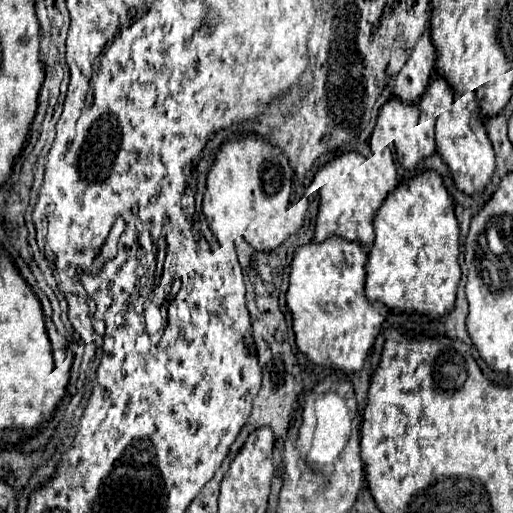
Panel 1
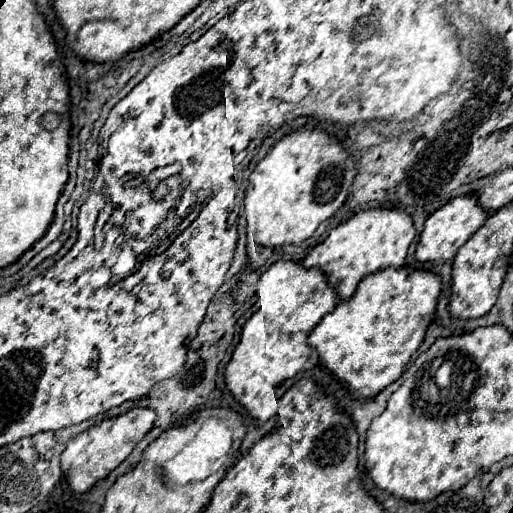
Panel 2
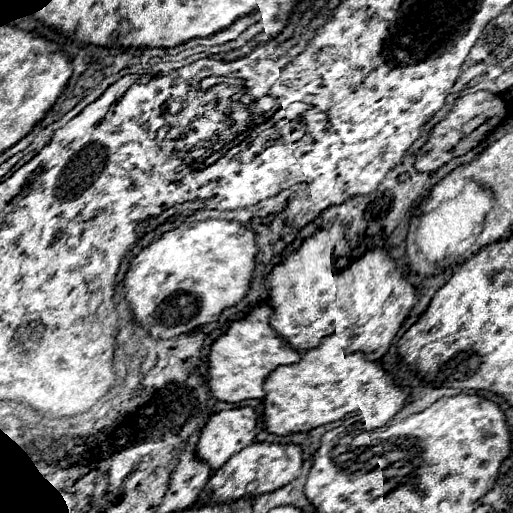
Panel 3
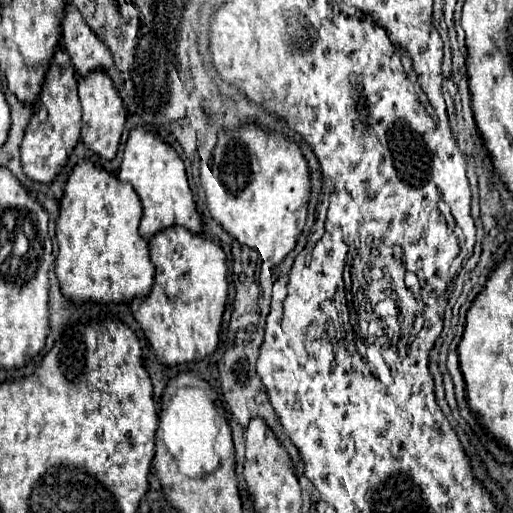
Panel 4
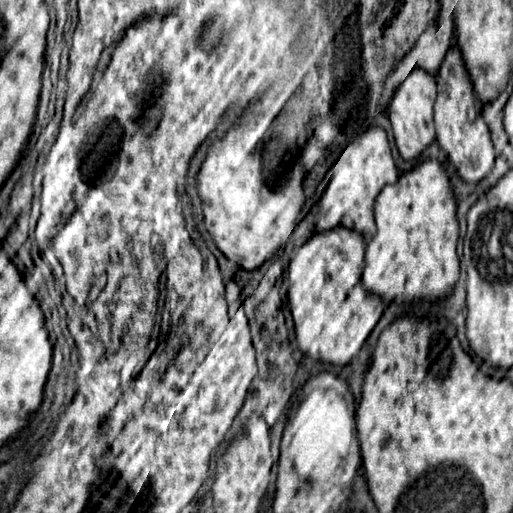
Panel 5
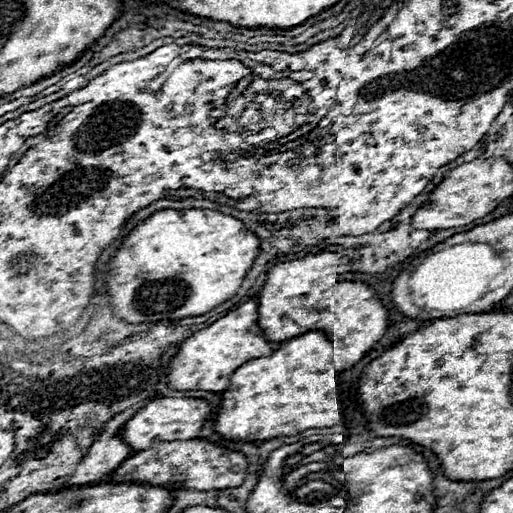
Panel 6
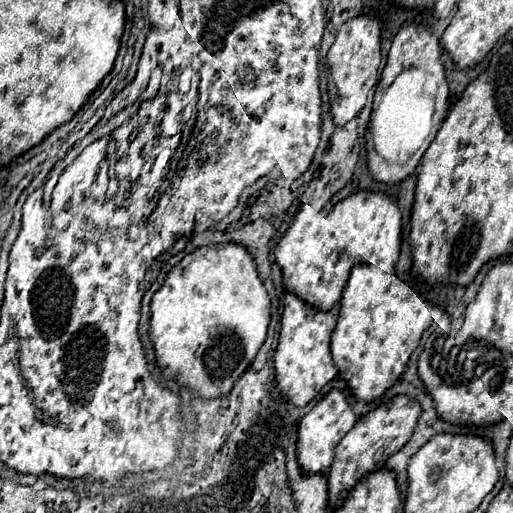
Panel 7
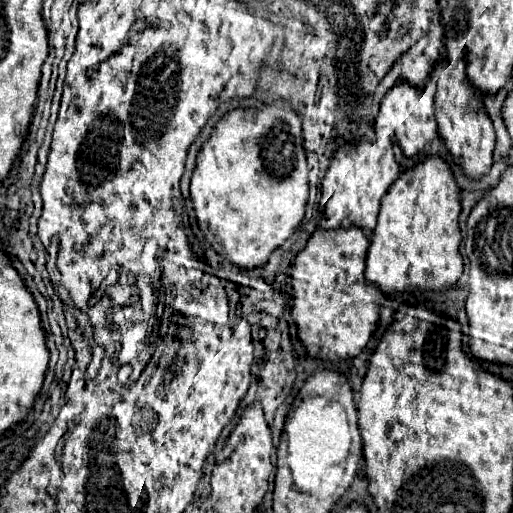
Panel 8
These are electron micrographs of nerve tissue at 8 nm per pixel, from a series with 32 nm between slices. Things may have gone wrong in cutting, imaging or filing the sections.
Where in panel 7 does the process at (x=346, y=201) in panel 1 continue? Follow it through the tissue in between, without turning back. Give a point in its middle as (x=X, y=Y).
(x=304, y=363)

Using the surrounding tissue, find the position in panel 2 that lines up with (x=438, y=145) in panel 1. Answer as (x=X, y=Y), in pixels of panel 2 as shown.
(x=455, y=260)

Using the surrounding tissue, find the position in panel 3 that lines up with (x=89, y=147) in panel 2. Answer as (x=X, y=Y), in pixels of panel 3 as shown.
(x=141, y=67)

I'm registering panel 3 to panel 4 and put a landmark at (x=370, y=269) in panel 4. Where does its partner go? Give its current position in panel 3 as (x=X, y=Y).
(x=193, y=143)

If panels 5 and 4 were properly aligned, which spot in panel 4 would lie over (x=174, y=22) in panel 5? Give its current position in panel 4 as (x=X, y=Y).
(x=336, y=22)

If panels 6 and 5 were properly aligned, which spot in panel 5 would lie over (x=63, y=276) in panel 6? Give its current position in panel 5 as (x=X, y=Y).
(x=233, y=71)

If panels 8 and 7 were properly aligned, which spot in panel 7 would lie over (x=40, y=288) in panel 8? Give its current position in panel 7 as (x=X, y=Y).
(x=64, y=137)

